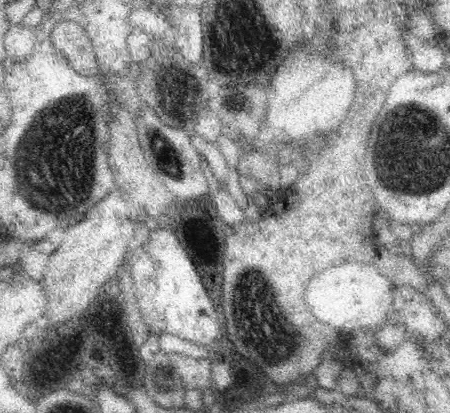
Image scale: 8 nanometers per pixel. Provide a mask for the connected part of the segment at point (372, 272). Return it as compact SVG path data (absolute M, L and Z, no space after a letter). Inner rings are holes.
M356 261L330 267L310 281L312 289L312 305L316 307L316 313L320 313L320 319L324 324L332 326L339 333L350 333L358 327L374 327L380 325L390 311L392 305L392 283L388 277L378 273L372 265L362 265ZM318 307L324 307L318 311Z

